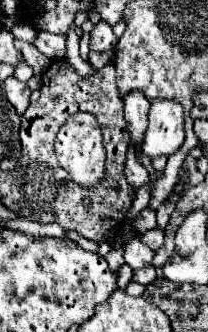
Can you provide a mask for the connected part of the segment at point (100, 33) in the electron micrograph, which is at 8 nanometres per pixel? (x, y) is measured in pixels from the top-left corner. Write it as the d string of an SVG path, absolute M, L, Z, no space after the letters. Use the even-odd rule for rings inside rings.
M98 22L90 34L90 50L94 52L104 52L104 50L114 50L118 38L114 36L112 28L106 24L106 22Z

